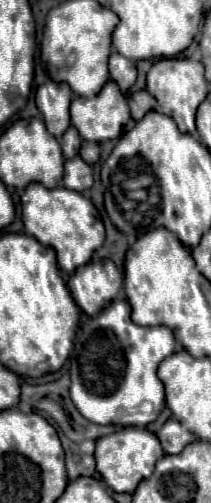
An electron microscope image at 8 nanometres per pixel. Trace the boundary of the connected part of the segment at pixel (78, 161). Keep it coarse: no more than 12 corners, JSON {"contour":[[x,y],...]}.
{"contour":[[77,155],[65,161],[67,189],[85,191],[93,185],[91,167]]}

